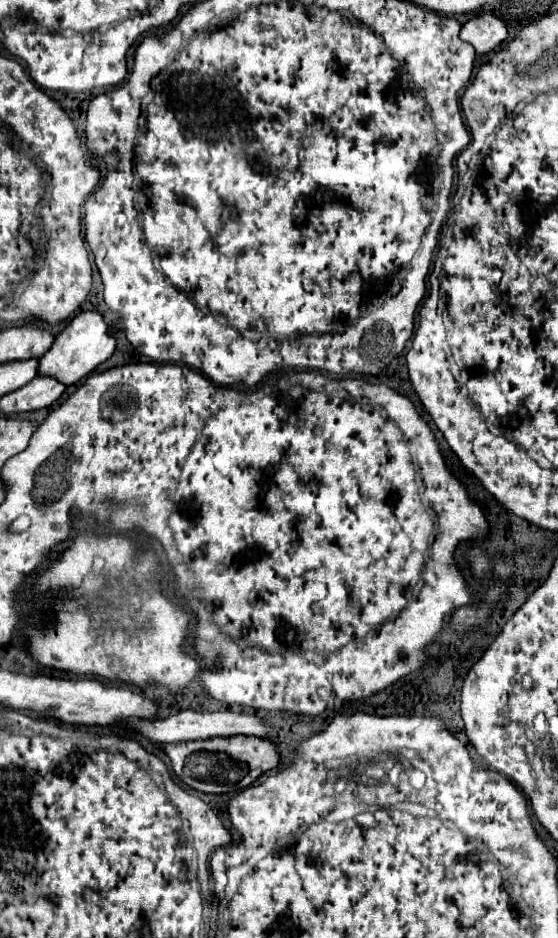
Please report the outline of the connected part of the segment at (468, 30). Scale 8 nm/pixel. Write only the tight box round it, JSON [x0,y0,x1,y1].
[460,11,508,55]

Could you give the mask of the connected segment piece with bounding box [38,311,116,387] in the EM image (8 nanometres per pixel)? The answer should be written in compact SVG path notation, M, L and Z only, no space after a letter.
M82 311L66 325L66 329L54 339L52 347L38 359L38 375L52 375L52 379L60 379L60 383L70 387L104 363L112 355L114 347L116 339L110 337L102 315L96 311Z

